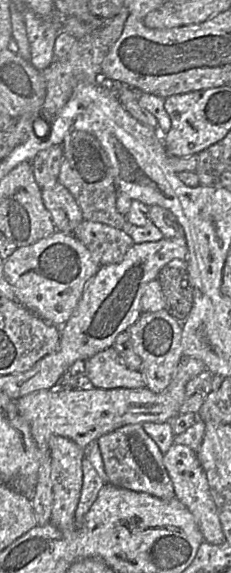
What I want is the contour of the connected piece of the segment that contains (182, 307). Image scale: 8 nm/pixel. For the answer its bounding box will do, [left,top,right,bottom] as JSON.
[156,260,193,322]

